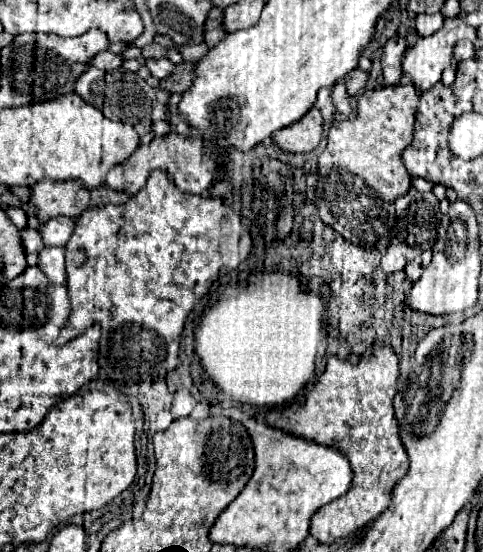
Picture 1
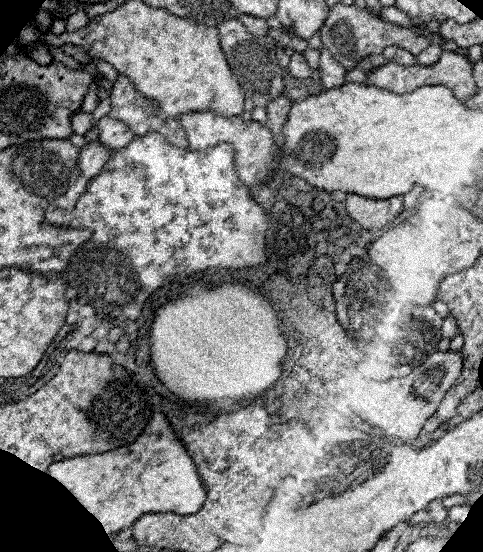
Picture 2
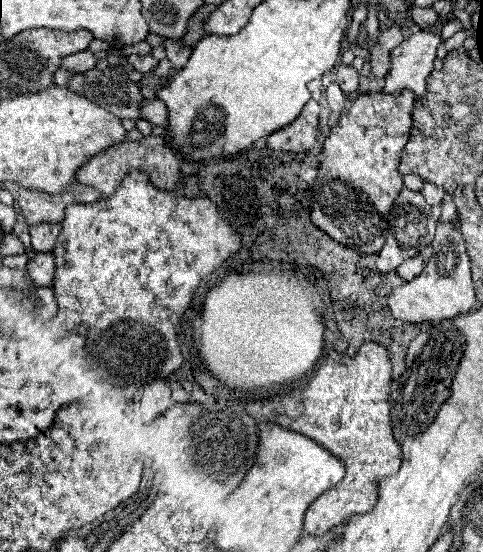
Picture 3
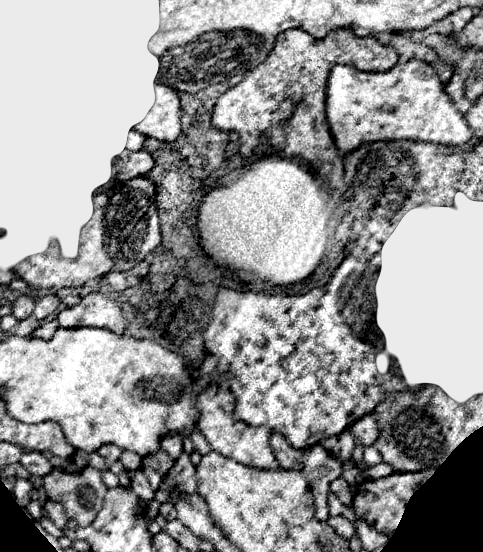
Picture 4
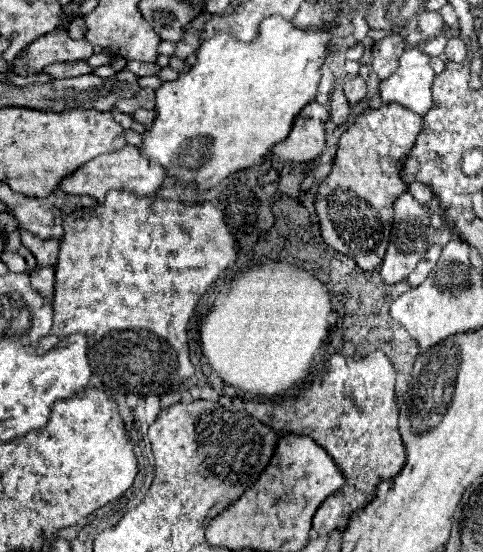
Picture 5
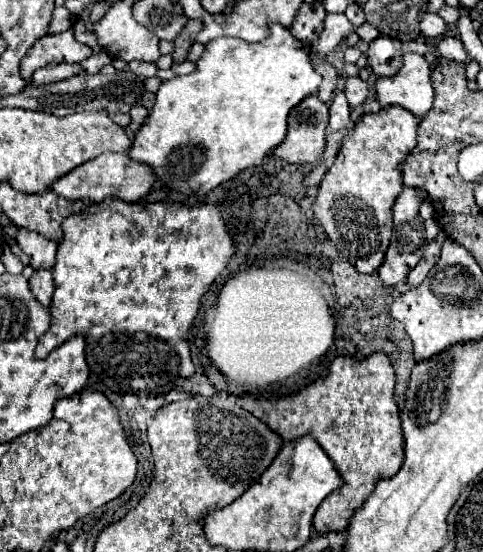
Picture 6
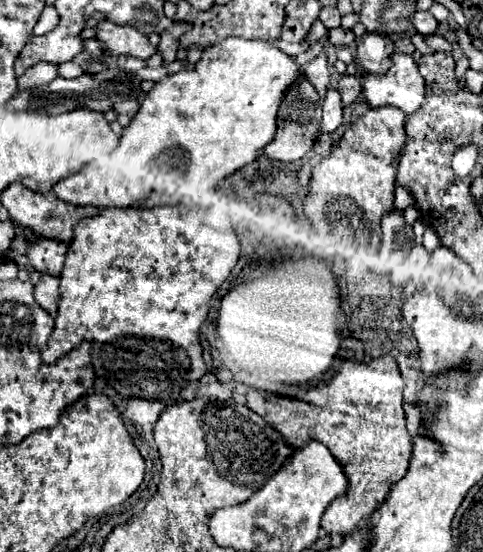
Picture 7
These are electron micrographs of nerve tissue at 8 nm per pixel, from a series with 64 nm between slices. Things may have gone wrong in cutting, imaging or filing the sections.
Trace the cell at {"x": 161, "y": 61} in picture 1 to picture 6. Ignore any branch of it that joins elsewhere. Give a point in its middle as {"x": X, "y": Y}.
{"x": 142, "y": 69}

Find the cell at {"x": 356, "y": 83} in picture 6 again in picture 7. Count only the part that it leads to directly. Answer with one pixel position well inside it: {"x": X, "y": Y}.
{"x": 350, "y": 87}

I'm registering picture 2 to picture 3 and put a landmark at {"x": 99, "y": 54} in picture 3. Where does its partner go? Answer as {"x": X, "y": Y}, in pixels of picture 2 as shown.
{"x": 265, "y": 28}

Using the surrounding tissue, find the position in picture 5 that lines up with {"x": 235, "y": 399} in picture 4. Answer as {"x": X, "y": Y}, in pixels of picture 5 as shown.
{"x": 150, "y": 194}

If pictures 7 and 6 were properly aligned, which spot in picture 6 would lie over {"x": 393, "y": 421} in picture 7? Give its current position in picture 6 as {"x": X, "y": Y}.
{"x": 385, "y": 418}

